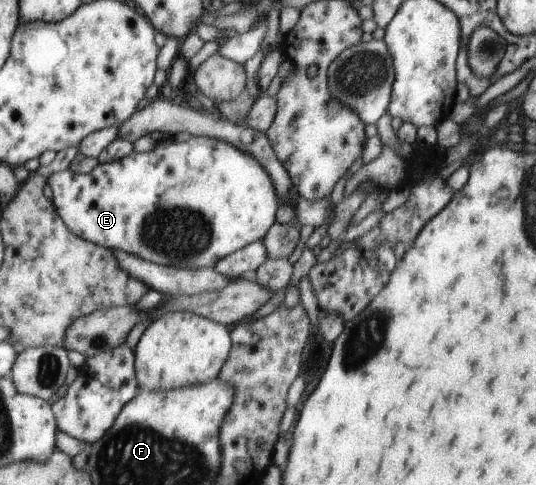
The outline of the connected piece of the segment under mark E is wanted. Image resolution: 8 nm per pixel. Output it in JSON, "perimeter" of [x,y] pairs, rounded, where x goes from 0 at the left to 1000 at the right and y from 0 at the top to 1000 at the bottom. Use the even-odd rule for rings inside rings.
{"perimeter":[[[362,280],[354,289],[336,293],[326,285],[304,285],[291,301],[276,313],[252,313],[239,318],[231,326],[203,334],[183,336],[183,340],[164,357],[138,357],[131,348],[93,359],[88,379],[99,396],[99,416],[108,439],[116,445],[123,464],[149,491],[168,499],[185,501],[187,507],[200,509],[201,515],[228,515],[250,528],[261,528],[269,536],[287,540],[297,546],[336,551],[341,555],[401,553],[409,536],[427,524],[470,503],[472,499],[491,499],[500,474],[511,466],[515,454],[515,433],[522,425],[522,408],[515,404],[507,367],[493,351],[470,318],[459,318],[444,309],[440,301],[418,293],[407,285],[388,285],[384,280]]]}

